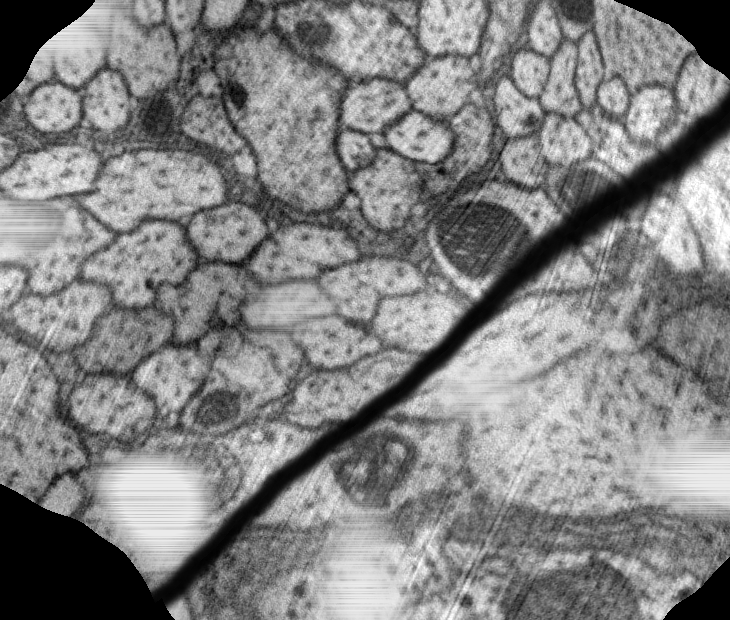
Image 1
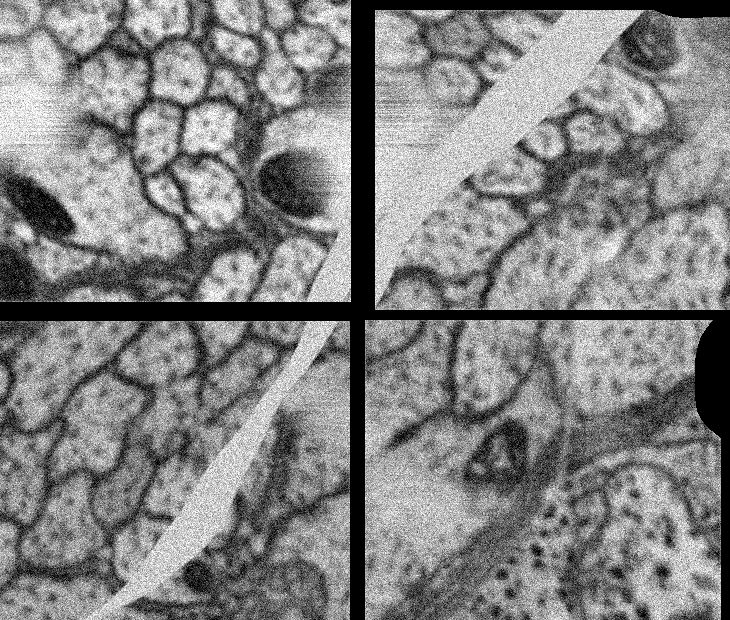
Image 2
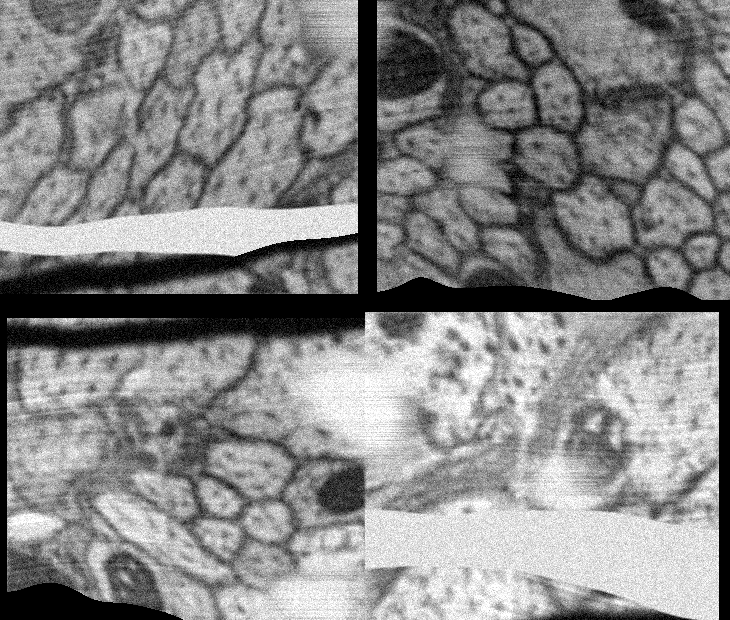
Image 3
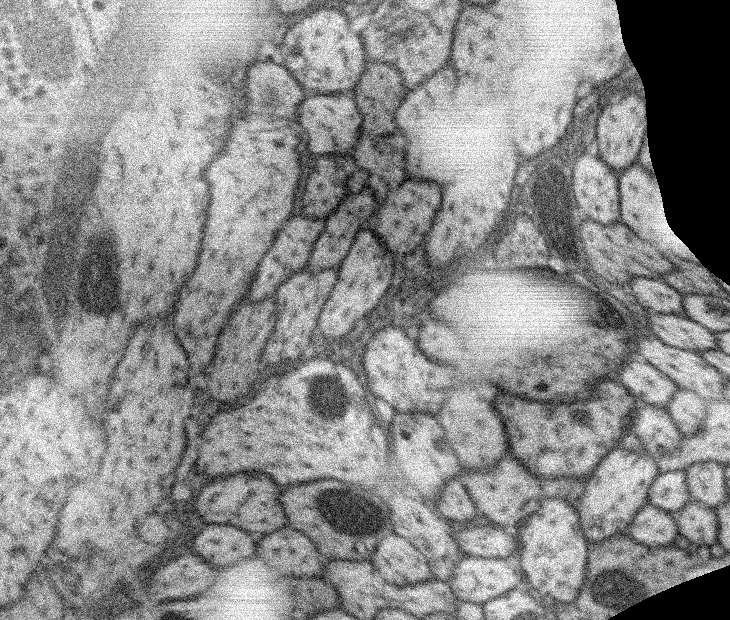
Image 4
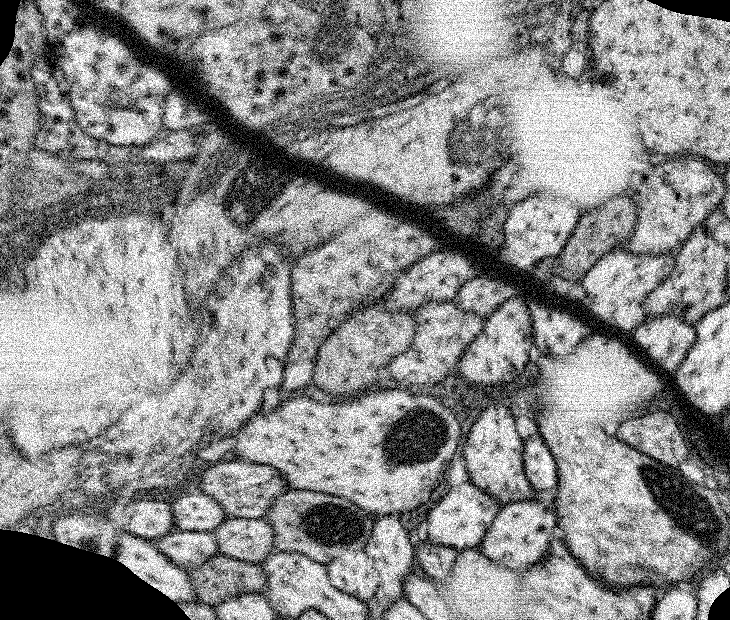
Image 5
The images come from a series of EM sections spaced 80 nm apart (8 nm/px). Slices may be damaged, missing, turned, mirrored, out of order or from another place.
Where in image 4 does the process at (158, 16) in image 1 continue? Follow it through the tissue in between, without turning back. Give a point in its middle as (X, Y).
(657, 295)

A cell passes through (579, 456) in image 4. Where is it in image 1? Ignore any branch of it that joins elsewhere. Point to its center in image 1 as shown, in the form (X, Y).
(367, 39)

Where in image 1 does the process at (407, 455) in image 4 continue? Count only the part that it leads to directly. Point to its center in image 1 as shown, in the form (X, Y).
(420, 139)

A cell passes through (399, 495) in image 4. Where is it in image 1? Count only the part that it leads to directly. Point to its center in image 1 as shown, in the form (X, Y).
(519, 155)

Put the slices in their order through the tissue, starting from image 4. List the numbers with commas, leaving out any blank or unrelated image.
4, 5, 2, 3, 1

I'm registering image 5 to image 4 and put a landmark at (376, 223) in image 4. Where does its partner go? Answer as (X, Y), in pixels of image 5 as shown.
(525, 308)

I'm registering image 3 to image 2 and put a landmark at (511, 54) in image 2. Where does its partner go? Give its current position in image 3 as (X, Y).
(221, 548)

